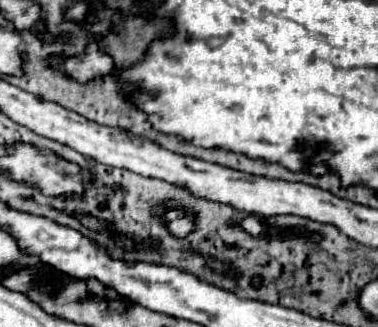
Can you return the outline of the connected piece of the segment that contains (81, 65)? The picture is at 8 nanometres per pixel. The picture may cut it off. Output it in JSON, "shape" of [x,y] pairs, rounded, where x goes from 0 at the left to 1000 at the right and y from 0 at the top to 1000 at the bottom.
{"shape":[[[246,135],[214,177],[140,177],[140,196],[167,208],[204,251],[230,251],[299,220],[299,183],[283,165],[267,165],[257,135]]]}

